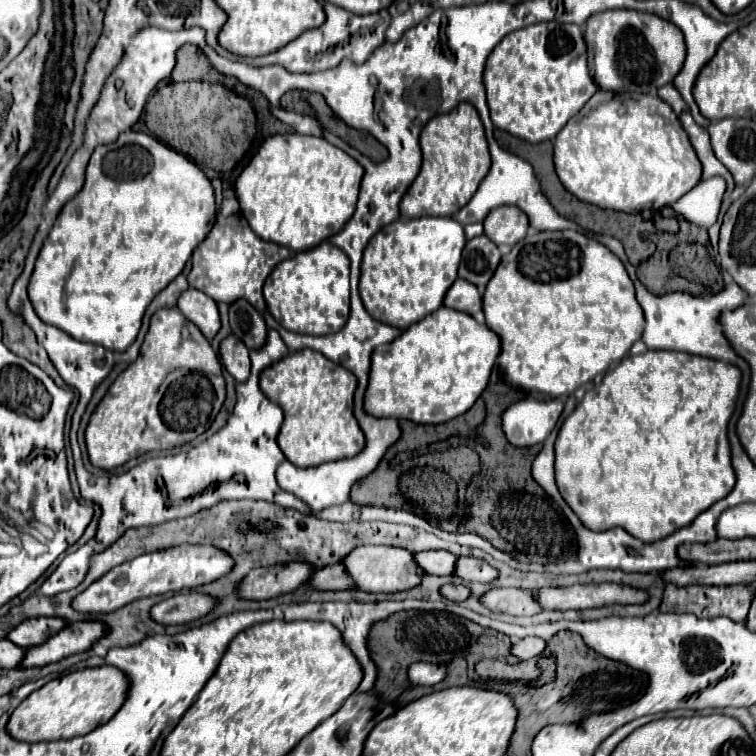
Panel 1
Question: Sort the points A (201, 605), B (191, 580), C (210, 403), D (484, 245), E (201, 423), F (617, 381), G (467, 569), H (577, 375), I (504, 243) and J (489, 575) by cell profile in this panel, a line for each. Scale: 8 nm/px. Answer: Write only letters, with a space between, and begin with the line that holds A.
A
B
C E
D
F
G J
H
I

